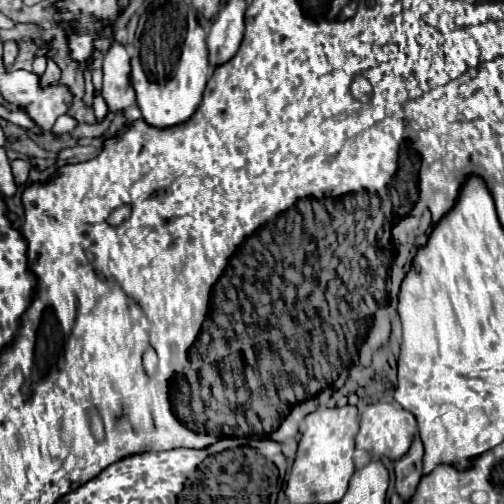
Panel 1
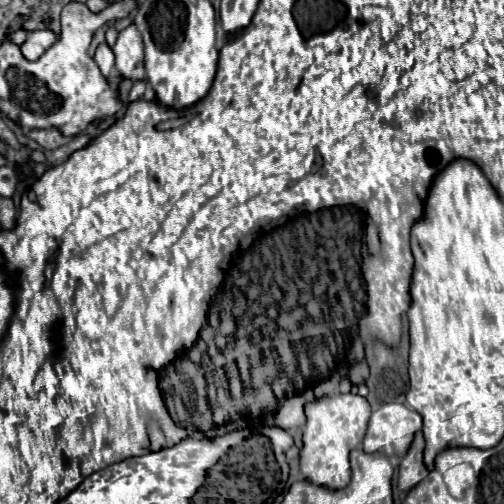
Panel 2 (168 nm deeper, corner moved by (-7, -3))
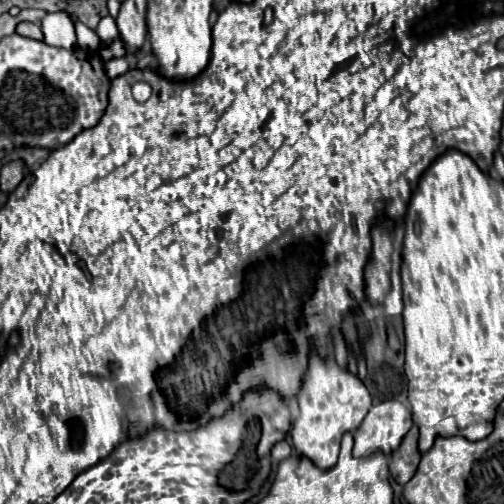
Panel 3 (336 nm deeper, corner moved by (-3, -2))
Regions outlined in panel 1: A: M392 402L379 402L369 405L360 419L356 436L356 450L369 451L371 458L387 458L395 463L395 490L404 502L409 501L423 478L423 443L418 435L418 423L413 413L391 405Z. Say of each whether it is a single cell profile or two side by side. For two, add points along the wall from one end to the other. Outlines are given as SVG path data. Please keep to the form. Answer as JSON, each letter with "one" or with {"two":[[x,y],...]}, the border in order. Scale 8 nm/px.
{"A":{"two":[[417,434],[413,437],[404,454],[394,462]]}}

